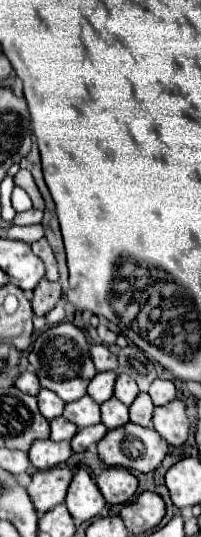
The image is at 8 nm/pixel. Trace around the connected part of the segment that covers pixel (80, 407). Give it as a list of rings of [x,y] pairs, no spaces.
[[[84,395],[80,401],[66,403],[64,417],[78,427],[90,427],[100,423],[100,405],[88,395]]]

